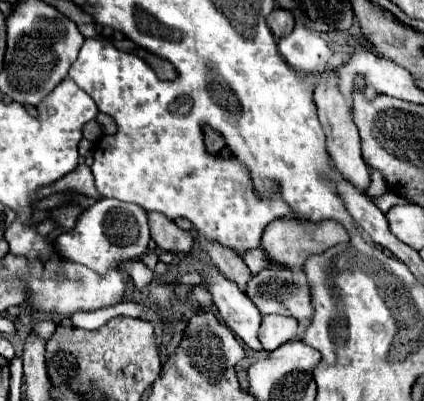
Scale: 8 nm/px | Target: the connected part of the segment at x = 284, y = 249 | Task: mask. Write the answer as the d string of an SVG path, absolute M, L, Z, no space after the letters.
M275 219L271 221L261 237L261 247L267 255L267 259L275 265L293 269L293 267L301 267L303 261L311 255L311 253L323 253L329 247L337 245L337 243L347 243L347 231L343 229L343 225L335 223L335 221L321 221L315 223L315 233L313 233L313 223L301 223L301 221L291 221L291 219Z

